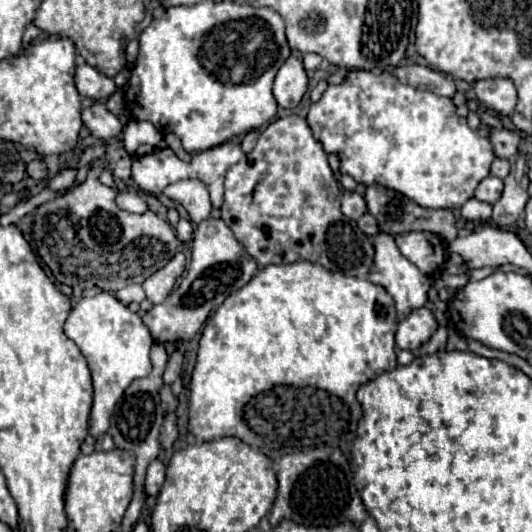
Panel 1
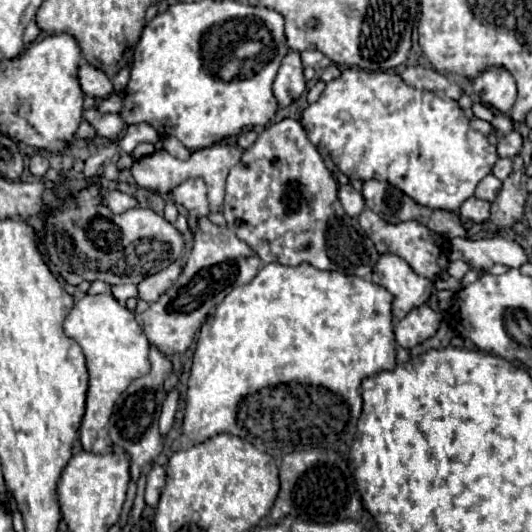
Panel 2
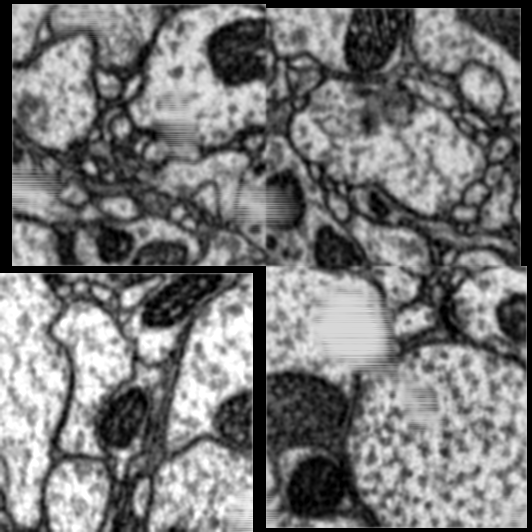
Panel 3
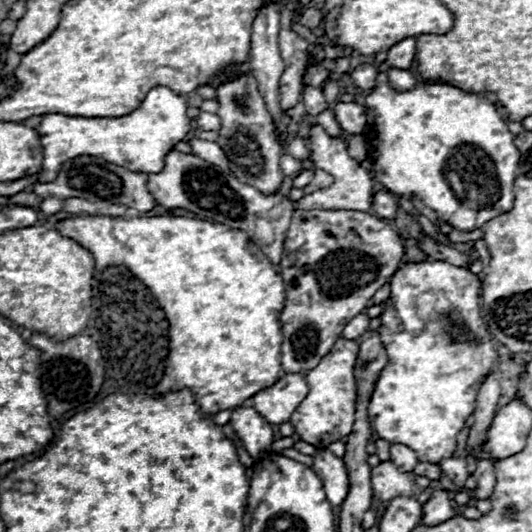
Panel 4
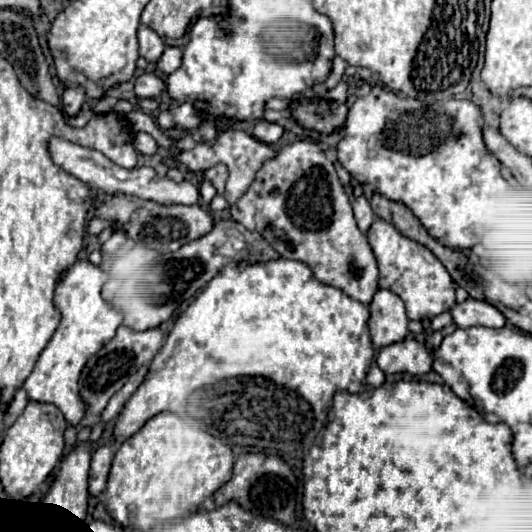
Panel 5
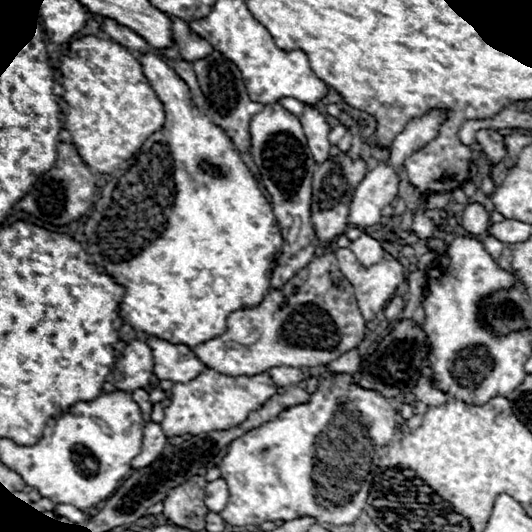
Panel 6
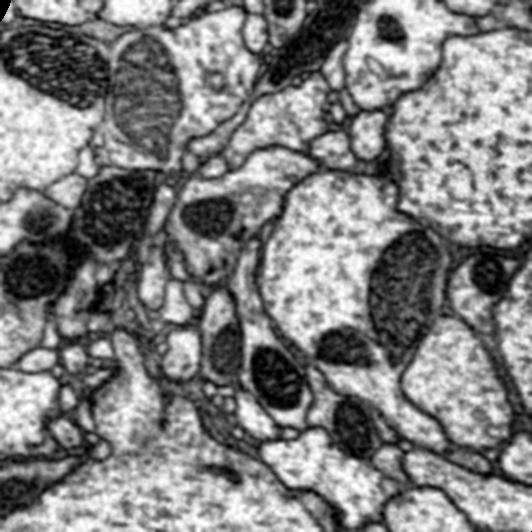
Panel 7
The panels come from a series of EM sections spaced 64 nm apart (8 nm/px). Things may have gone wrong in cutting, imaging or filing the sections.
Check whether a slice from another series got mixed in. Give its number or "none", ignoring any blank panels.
none

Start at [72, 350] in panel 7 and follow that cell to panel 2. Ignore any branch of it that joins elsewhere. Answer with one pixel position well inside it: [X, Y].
[110, 126]

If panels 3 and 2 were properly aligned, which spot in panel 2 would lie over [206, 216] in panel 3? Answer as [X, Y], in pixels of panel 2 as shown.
[194, 212]

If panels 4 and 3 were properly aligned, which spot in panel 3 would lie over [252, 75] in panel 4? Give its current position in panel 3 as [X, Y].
[90, 232]

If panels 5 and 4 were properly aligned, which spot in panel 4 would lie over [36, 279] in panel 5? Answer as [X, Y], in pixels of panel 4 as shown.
[142, 72]

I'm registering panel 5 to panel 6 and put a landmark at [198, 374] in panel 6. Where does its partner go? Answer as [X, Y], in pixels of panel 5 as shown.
[391, 295]

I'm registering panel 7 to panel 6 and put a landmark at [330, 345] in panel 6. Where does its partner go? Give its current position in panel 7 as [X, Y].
[184, 205]

